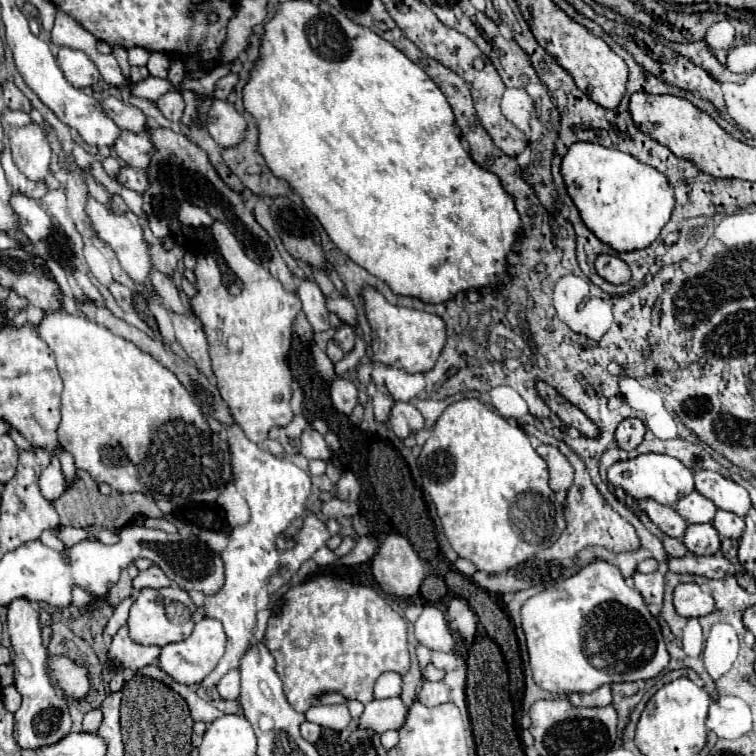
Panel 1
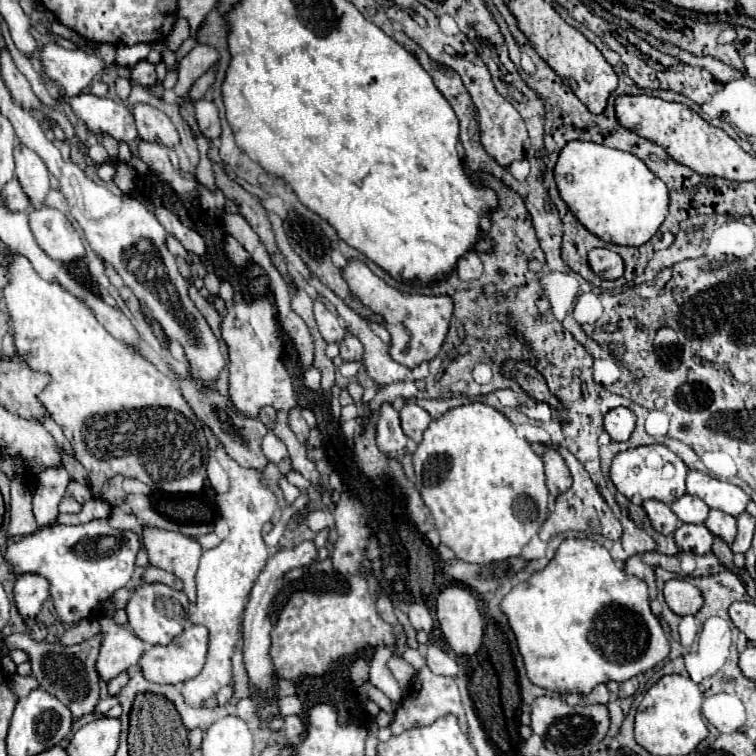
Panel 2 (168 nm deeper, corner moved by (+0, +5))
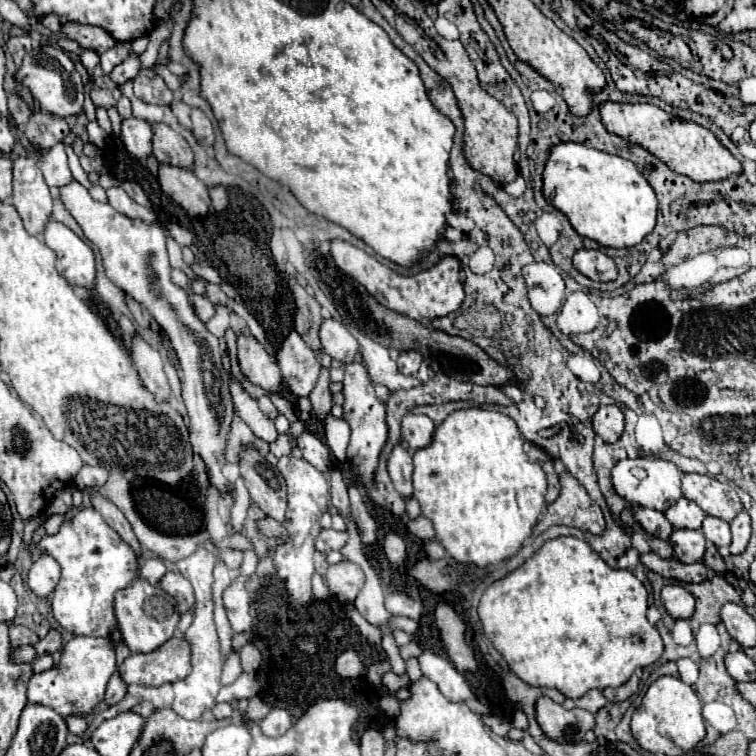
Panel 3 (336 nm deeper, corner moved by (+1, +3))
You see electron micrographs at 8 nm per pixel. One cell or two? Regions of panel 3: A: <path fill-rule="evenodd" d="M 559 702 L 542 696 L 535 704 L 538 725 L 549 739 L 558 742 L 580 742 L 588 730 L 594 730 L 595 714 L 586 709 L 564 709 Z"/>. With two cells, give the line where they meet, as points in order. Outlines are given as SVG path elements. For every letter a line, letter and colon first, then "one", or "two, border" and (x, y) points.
A: one

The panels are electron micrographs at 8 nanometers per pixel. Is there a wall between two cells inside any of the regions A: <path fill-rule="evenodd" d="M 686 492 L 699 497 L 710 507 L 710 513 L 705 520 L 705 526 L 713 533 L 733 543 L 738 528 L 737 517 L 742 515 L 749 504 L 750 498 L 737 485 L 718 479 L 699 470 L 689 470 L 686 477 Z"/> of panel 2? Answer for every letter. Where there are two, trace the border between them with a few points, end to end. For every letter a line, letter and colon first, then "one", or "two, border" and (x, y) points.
A: two, border (710, 510), (716, 508), (731, 514), (735, 518)

